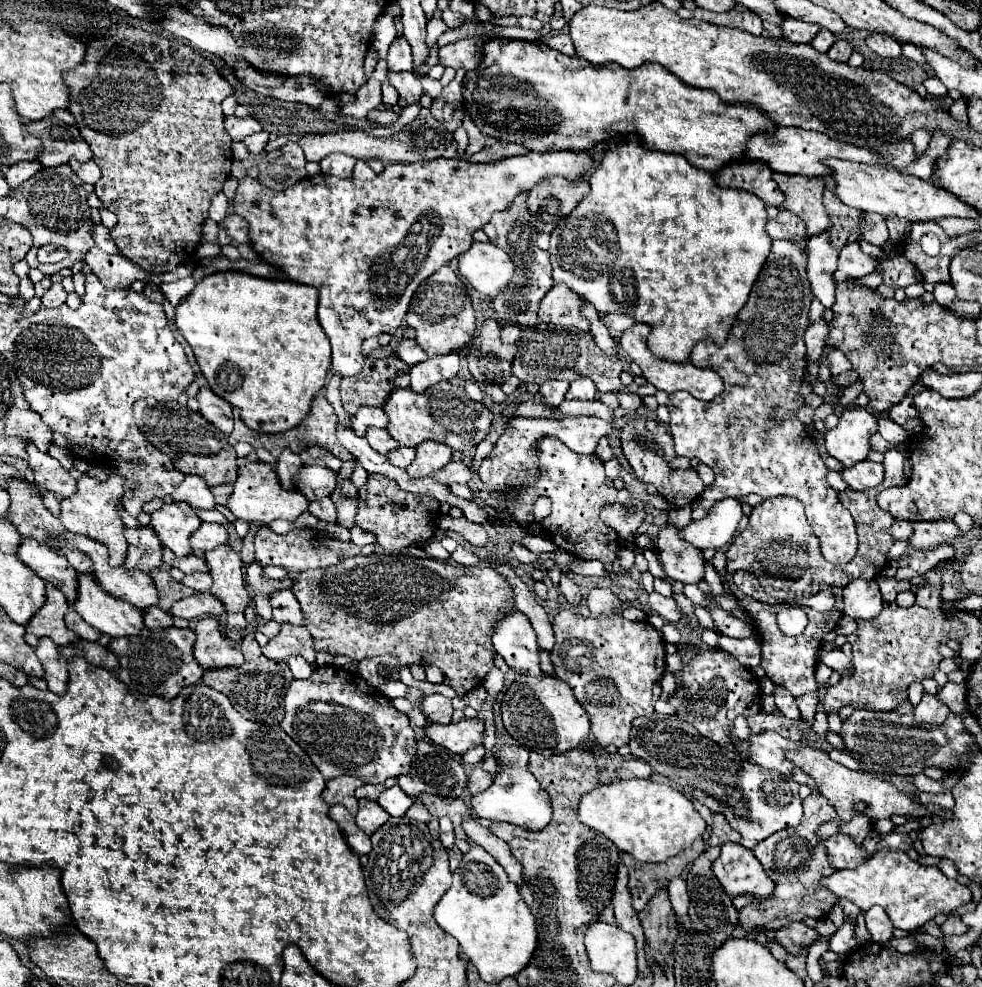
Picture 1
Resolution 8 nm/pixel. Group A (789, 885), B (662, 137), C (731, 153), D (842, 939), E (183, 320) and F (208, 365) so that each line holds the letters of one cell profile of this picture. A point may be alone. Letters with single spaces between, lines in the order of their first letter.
A
B C
D
E F

